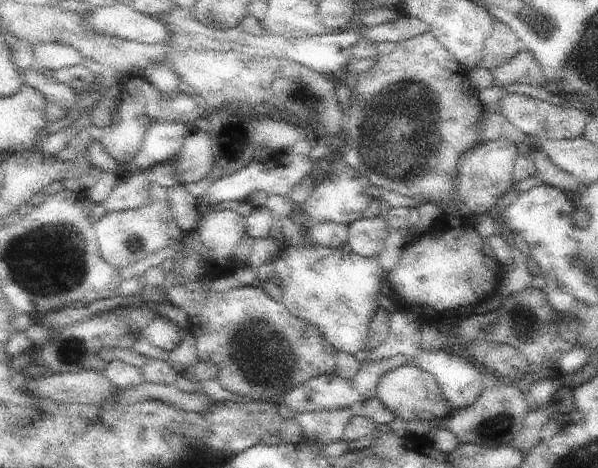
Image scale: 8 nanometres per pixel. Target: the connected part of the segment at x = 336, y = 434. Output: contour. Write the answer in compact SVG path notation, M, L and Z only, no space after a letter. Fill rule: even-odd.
M350 408L334 411L297 412L298 414L293 418L301 423L308 441L311 439L323 445L322 452L326 445L343 439L347 421L352 417Z

